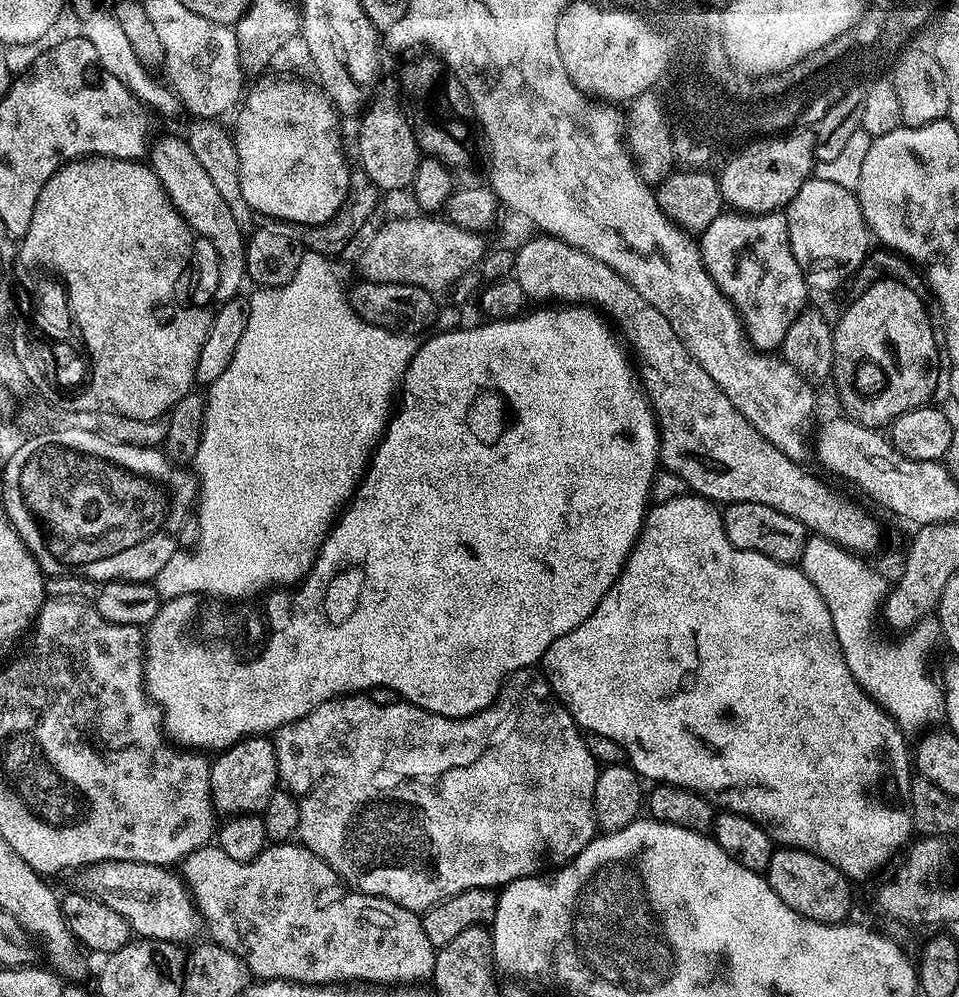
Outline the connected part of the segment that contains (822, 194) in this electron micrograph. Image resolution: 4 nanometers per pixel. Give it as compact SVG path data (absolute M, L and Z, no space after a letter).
M809 178L788 203L786 215L790 246L809 289L832 294L839 284L847 285L870 251L868 224L855 191L835 182Z

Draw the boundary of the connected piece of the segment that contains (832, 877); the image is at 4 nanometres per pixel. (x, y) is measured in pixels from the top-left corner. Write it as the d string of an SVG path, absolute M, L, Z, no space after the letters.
M777 847L768 863L766 879L774 894L778 894L778 898L782 898L782 902L786 902L790 910L802 914L808 920L819 924L839 924L849 919L848 911L852 908L853 885L848 877L834 866L830 866L830 862L826 862L821 856L815 856L812 852L803 852L800 848Z

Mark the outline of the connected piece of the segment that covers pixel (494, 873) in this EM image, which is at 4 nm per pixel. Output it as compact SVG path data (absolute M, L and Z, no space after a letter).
M524 670L515 673L514 679L504 686L493 706L464 720L447 720L444 716L430 714L426 710L403 702L380 708L367 695L353 694L327 700L325 704L310 710L310 714L295 720L293 724L283 724L276 729L274 743L280 780L288 783L285 784L287 789L299 797L299 843L310 849L318 858L325 860L340 875L341 881L355 891L386 899L419 914L435 904L457 896L459 892L471 888L496 890L512 880L535 876L545 870L559 870L565 864L569 864L598 835L595 812L598 765L590 750L584 745L581 729L571 714L559 701L547 698L547 683L542 680L529 682L528 675L530 674Z

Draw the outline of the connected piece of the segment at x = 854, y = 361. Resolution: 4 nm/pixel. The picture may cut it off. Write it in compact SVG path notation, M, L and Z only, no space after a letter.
M879 280L869 286L868 289L857 300L851 301L840 313L840 321L834 325L832 329L832 337L834 338L834 362L830 365L832 372L832 380L836 383L836 392L840 395L840 404L844 407L843 415L849 420L855 420L857 424L865 424L867 428L875 428L877 430L891 425L892 421L897 420L902 414L906 414L915 408L925 407L929 403L928 400L936 392L936 383L941 383L942 368L940 372L940 360L942 364L942 352L938 347L938 336L932 333L932 324L928 321L929 309L926 307L925 301L918 298L918 294L914 294L914 290L907 288L900 280Z

